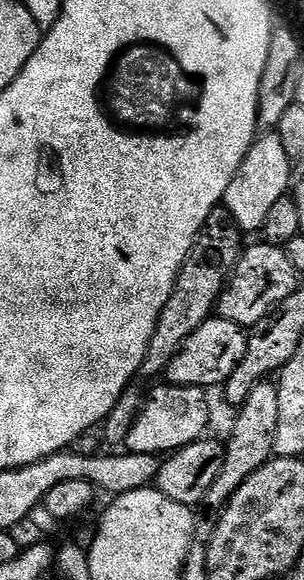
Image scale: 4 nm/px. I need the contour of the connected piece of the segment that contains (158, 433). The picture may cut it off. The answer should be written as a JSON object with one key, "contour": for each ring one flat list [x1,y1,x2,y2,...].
{"contour":[[156,386,148,394,140,415,132,418,130,436,124,446,130,454,167,456,200,441,208,430,208,394,202,386]]}

